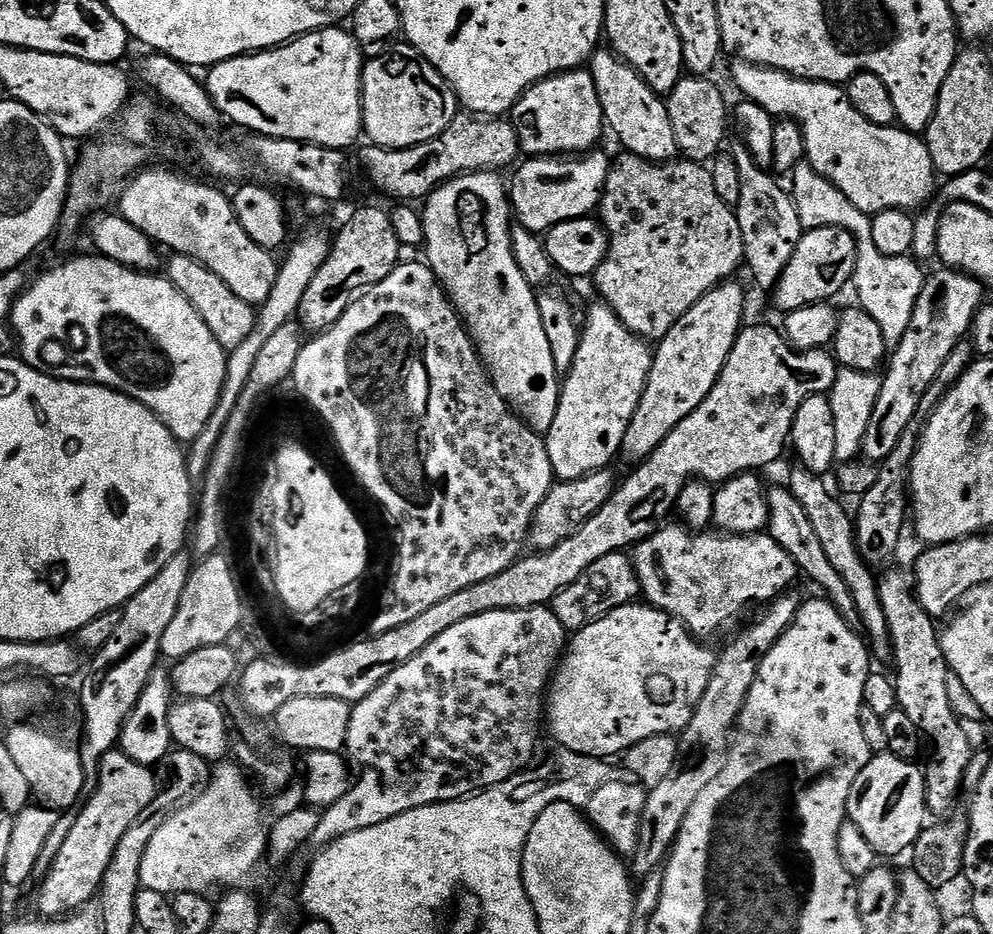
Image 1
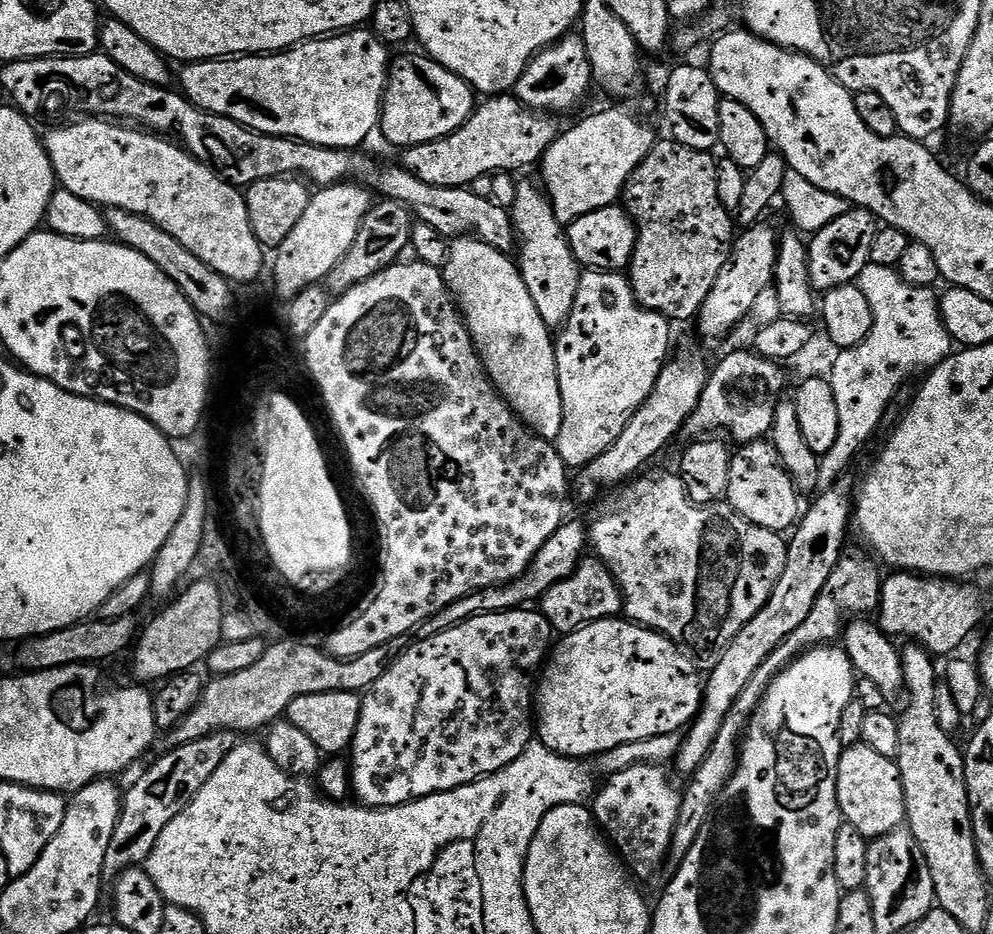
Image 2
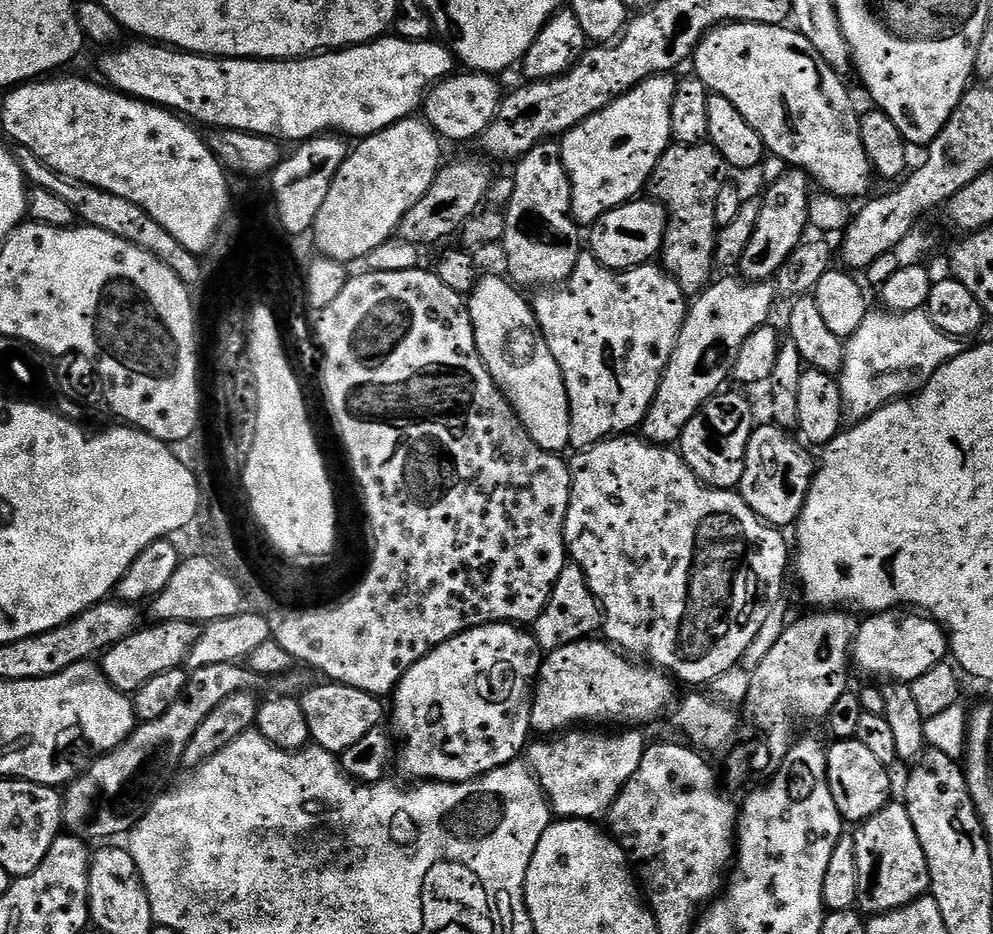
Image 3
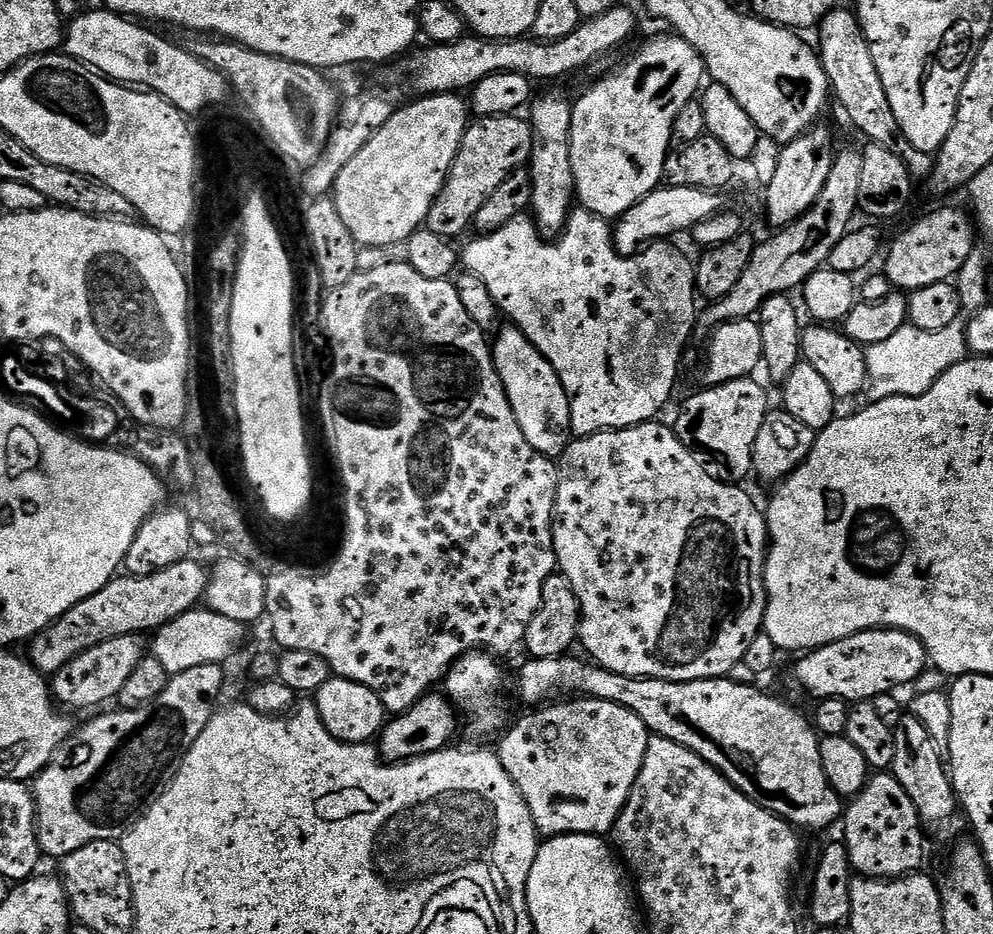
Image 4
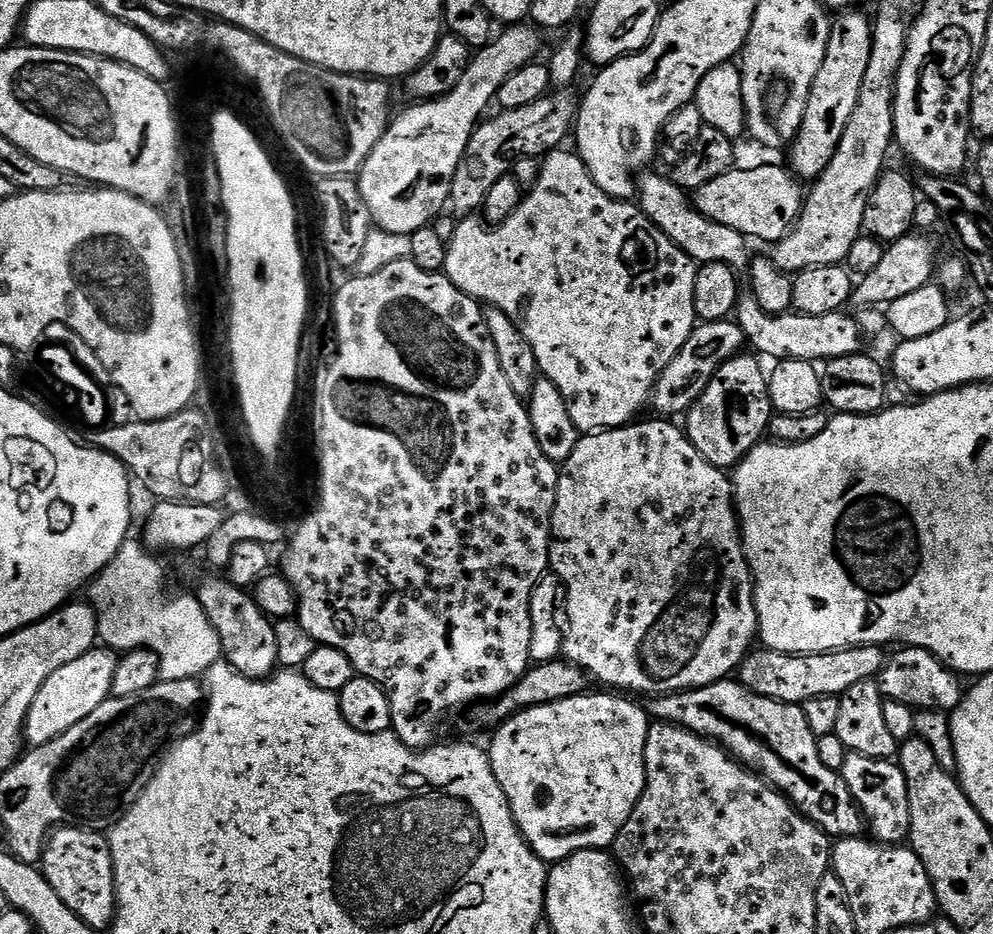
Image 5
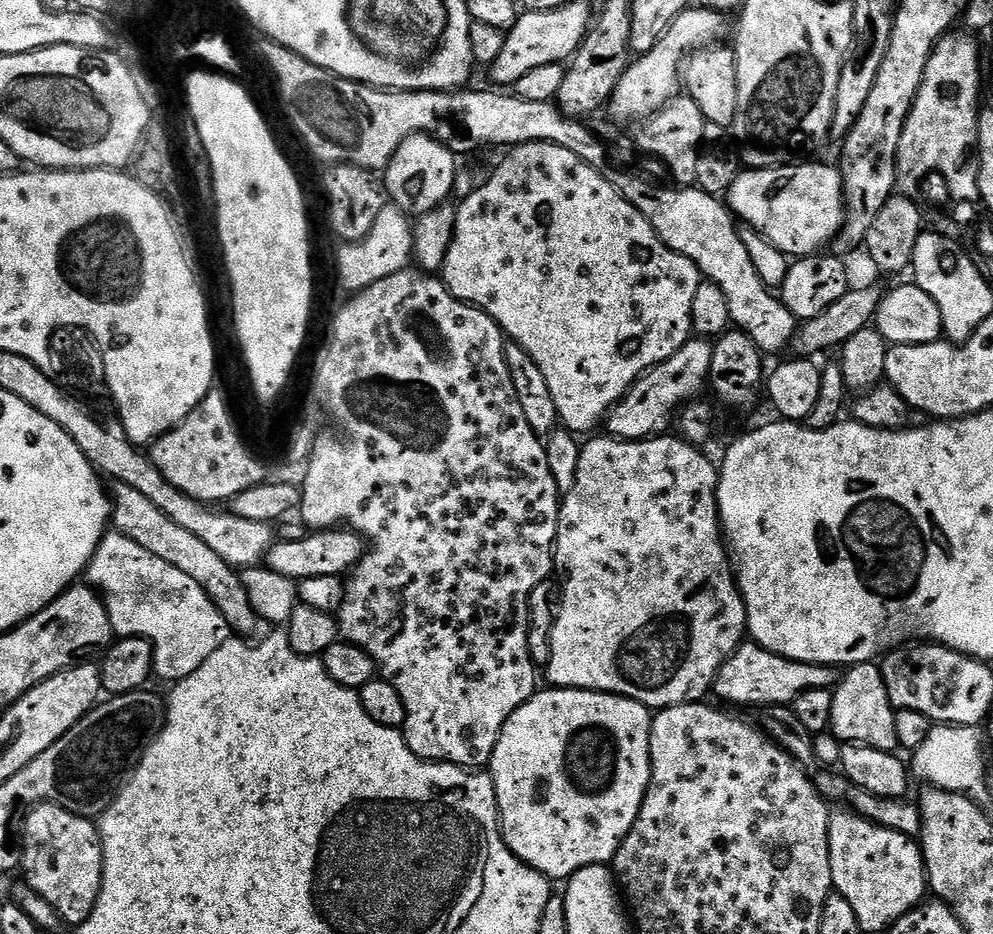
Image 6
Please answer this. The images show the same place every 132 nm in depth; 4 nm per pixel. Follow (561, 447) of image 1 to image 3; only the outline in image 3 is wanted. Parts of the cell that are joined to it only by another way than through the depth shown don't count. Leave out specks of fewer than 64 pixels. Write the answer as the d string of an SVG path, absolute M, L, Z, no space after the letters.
M582 254L576 269L555 291L537 292L540 293L536 300L531 301L532 313L566 382L566 394L570 402L571 447L583 450L600 440L639 429L644 423L650 402L654 402L654 394L688 316L689 301L676 279L656 262L616 272L612 268L603 268L595 256Z

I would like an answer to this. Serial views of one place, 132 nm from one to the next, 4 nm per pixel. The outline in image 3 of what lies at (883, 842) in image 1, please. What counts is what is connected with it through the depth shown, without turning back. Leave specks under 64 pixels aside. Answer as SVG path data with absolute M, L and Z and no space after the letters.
M855 738L836 740L833 745L827 749L830 794L834 794L834 806L838 806L841 818L849 825L859 826L893 799L892 776L888 773L891 771L889 765L878 762L876 755Z

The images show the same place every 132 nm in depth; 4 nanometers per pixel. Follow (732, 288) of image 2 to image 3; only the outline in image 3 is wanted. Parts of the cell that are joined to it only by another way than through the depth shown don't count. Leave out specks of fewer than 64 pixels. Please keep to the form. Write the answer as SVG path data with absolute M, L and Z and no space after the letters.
M787 170L777 180L767 185L760 200L758 222L754 225L754 235L740 259L739 275L749 282L768 282L775 277L787 259L805 239L804 231L809 231L808 202L810 199L810 177L799 170Z

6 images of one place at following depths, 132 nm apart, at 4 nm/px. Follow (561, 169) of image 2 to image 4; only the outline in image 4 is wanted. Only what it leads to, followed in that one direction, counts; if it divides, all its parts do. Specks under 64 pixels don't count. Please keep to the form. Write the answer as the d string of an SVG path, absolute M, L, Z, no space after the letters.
M669 34L650 41L633 60L573 103L570 162L579 207L612 222L661 187L664 163L673 147L674 118L682 114L682 106L697 99L705 80L698 50L681 36Z

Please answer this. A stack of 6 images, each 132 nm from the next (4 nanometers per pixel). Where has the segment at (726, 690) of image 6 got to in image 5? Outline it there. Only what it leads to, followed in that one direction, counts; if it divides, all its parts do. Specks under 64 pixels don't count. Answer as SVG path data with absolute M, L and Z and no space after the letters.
M883 647L844 648L840 652L819 652L813 656L791 656L785 652L756 650L745 656L738 669L739 683L754 694L780 700L784 704L805 704L810 698L838 696L863 680L879 677L886 663Z

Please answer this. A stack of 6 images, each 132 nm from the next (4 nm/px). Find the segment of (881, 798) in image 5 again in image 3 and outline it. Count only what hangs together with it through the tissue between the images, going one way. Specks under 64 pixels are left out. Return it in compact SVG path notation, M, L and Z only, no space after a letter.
M890 802L878 814L862 821L855 829L854 858L858 858L858 898L859 911L869 917L881 916L884 912L893 912L920 896L929 895L932 883L930 870L926 862L926 854L922 850L922 842L918 842L918 834L914 831L914 822L910 822L908 806L903 802Z

